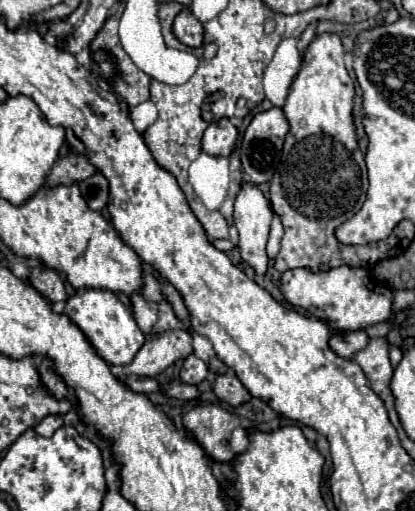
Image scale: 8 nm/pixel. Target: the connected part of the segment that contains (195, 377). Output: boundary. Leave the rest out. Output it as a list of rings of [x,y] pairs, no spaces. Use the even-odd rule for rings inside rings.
[[[190,354],[190,356],[184,360],[184,364],[182,364],[180,380],[182,380],[184,384],[196,386],[196,384],[200,384],[202,380],[206,380],[206,376],[208,376],[208,366],[206,366],[200,358],[196,358],[196,354]]]

